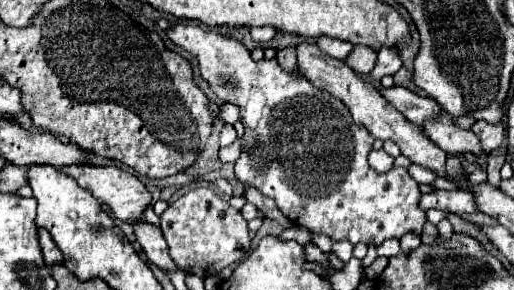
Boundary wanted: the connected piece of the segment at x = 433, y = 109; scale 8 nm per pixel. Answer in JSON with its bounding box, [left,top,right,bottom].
[379,87,439,125]

